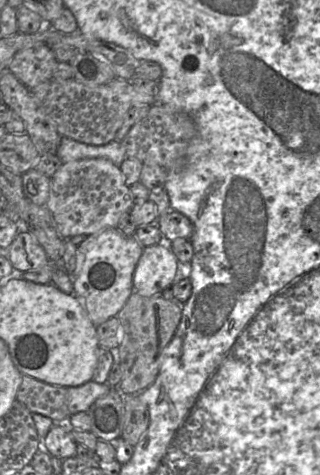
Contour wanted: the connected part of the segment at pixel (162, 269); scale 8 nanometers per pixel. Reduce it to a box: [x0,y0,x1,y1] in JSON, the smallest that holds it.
[133,244,179,296]

